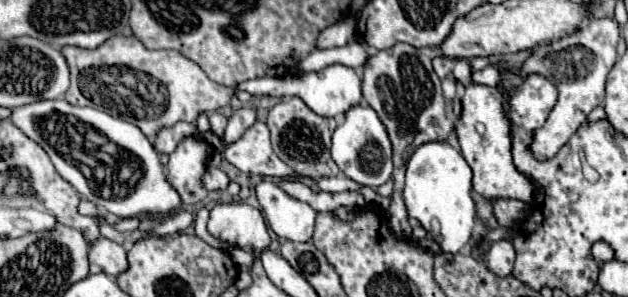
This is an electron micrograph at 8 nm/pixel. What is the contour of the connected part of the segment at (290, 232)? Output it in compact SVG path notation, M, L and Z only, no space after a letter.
M263 180L257 186L257 198L269 222L269 228L279 238L293 242L311 240L317 212L307 202L289 196L271 180Z

